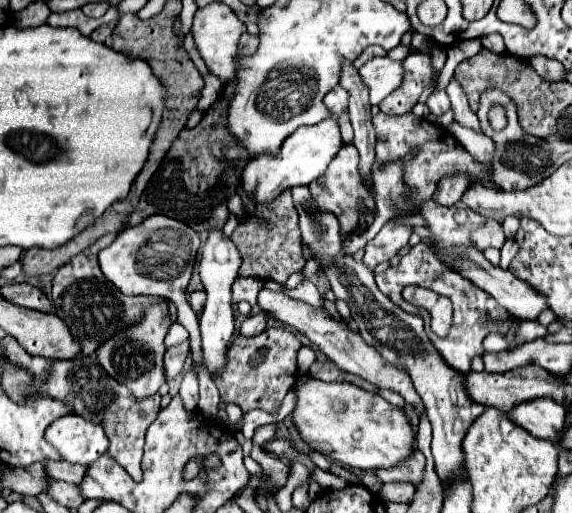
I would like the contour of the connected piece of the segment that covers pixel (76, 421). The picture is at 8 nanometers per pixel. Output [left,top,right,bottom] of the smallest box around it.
[44,414,108,466]

